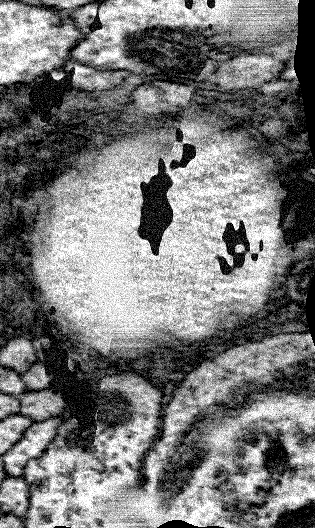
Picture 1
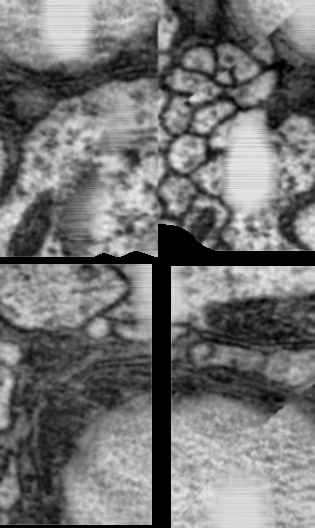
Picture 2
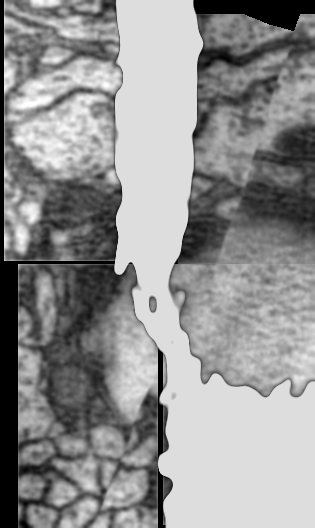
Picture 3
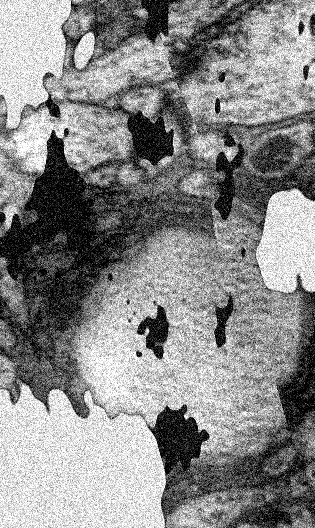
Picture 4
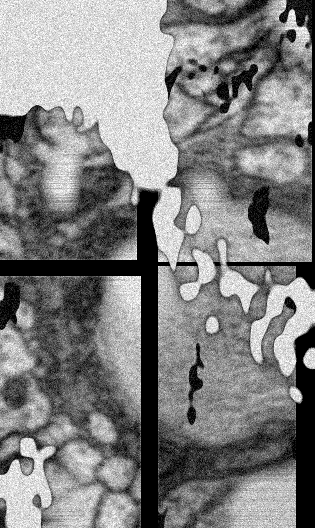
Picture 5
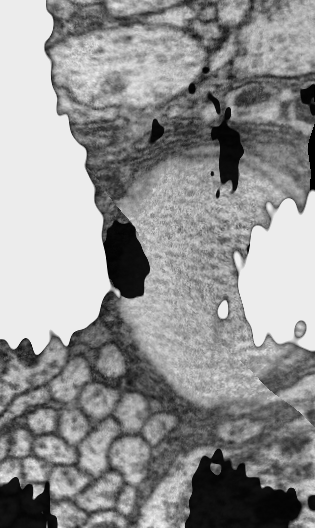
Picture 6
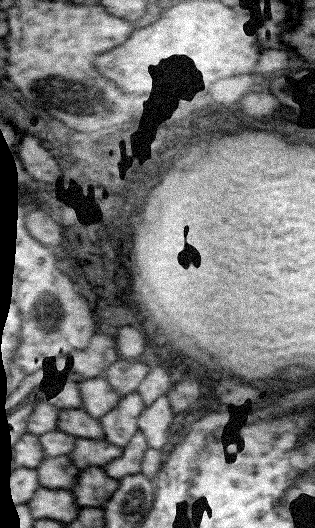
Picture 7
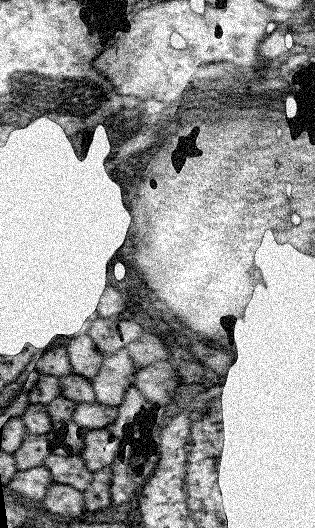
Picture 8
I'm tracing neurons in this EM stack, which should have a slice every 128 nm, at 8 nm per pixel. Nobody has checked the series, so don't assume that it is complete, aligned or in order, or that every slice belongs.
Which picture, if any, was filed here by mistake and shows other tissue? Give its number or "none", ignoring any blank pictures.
none

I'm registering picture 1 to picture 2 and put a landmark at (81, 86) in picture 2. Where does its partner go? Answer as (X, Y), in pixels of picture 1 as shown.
(210, 350)

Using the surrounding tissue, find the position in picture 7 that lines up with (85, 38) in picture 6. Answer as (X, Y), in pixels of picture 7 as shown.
(123, 37)

